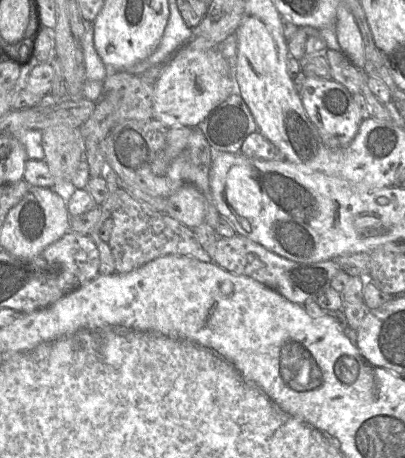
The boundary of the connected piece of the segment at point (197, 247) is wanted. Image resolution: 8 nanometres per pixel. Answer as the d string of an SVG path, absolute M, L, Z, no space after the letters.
M105 161L102 171L111 197L113 230L108 245L111 249L117 273L128 273L151 260L169 254L182 254L203 261L210 257L197 240L192 228L187 227L169 215L151 208L148 204L133 197L122 185L121 180Z

